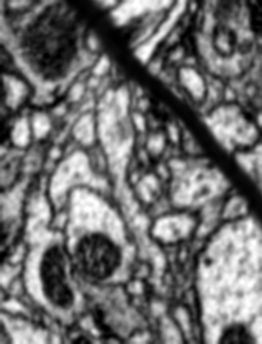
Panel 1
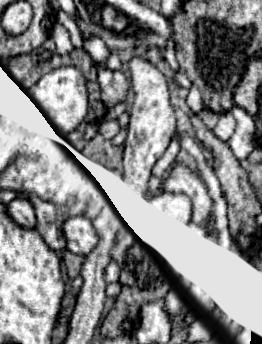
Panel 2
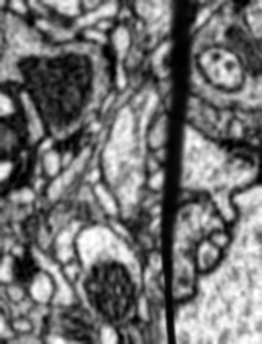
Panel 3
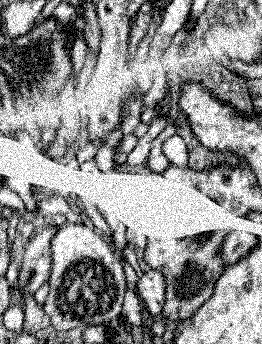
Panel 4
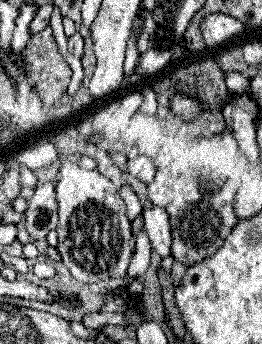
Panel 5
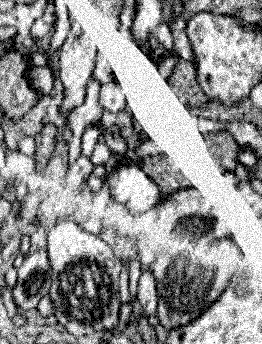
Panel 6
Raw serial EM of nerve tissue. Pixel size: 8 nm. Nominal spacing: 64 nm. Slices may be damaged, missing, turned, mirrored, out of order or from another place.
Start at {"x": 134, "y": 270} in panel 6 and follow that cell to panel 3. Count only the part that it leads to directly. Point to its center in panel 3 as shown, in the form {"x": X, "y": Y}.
{"x": 142, "y": 308}

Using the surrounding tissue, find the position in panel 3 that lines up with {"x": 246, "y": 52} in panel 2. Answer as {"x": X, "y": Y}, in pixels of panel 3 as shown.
{"x": 30, "y": 85}

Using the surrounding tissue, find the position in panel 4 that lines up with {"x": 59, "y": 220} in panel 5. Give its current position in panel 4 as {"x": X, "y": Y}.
{"x": 50, "y": 276}

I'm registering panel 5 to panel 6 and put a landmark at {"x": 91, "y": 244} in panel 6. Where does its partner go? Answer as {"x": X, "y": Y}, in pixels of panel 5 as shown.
{"x": 98, "y": 182}

